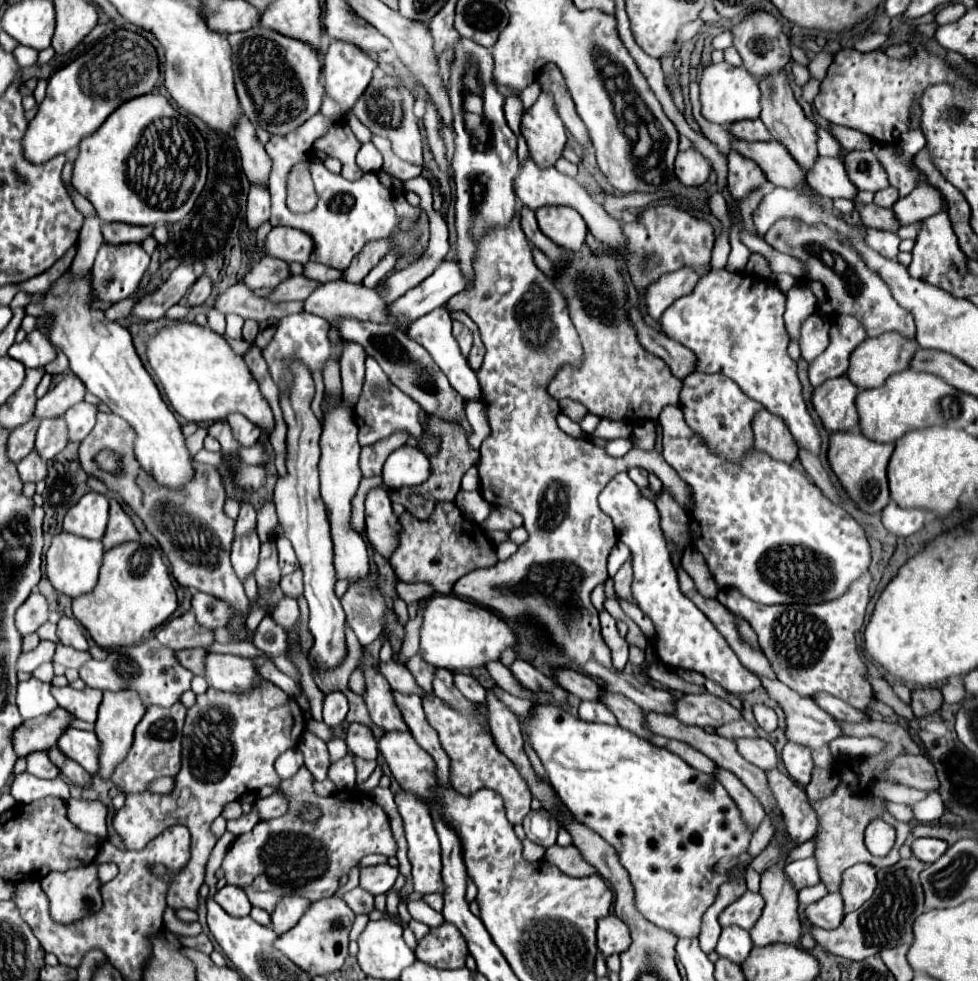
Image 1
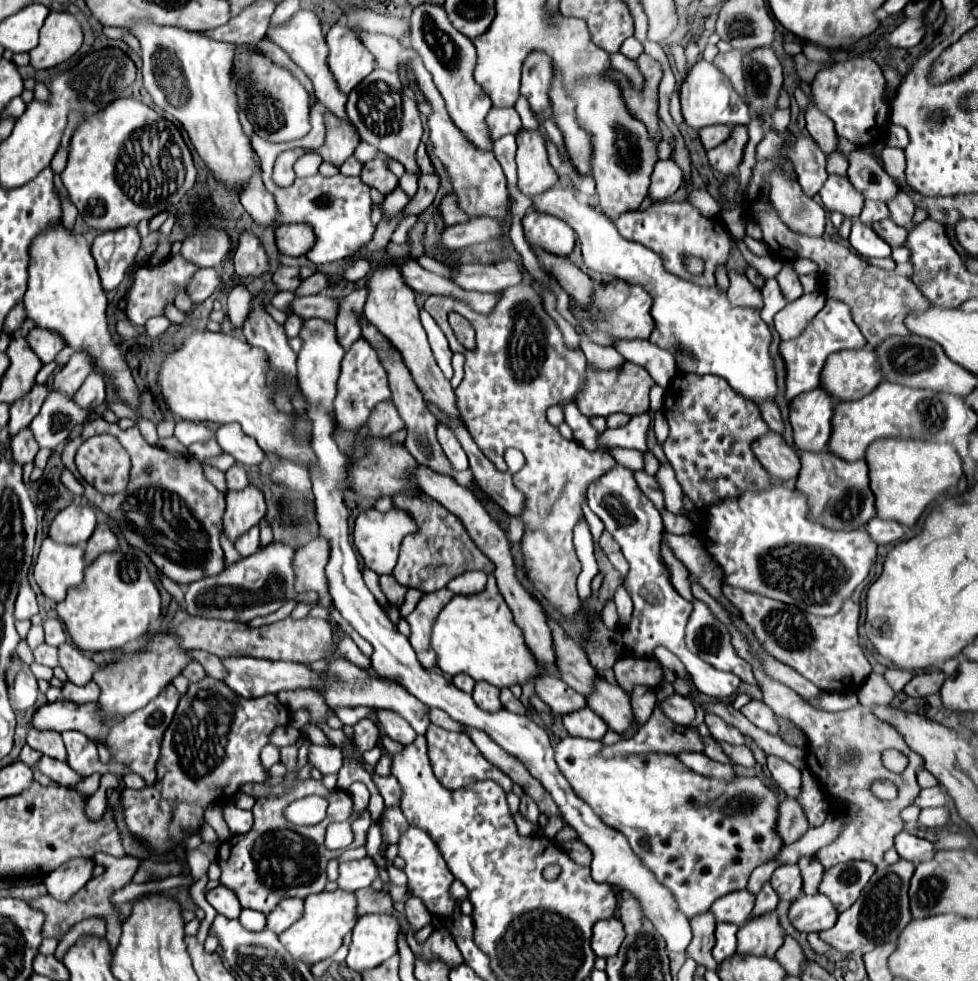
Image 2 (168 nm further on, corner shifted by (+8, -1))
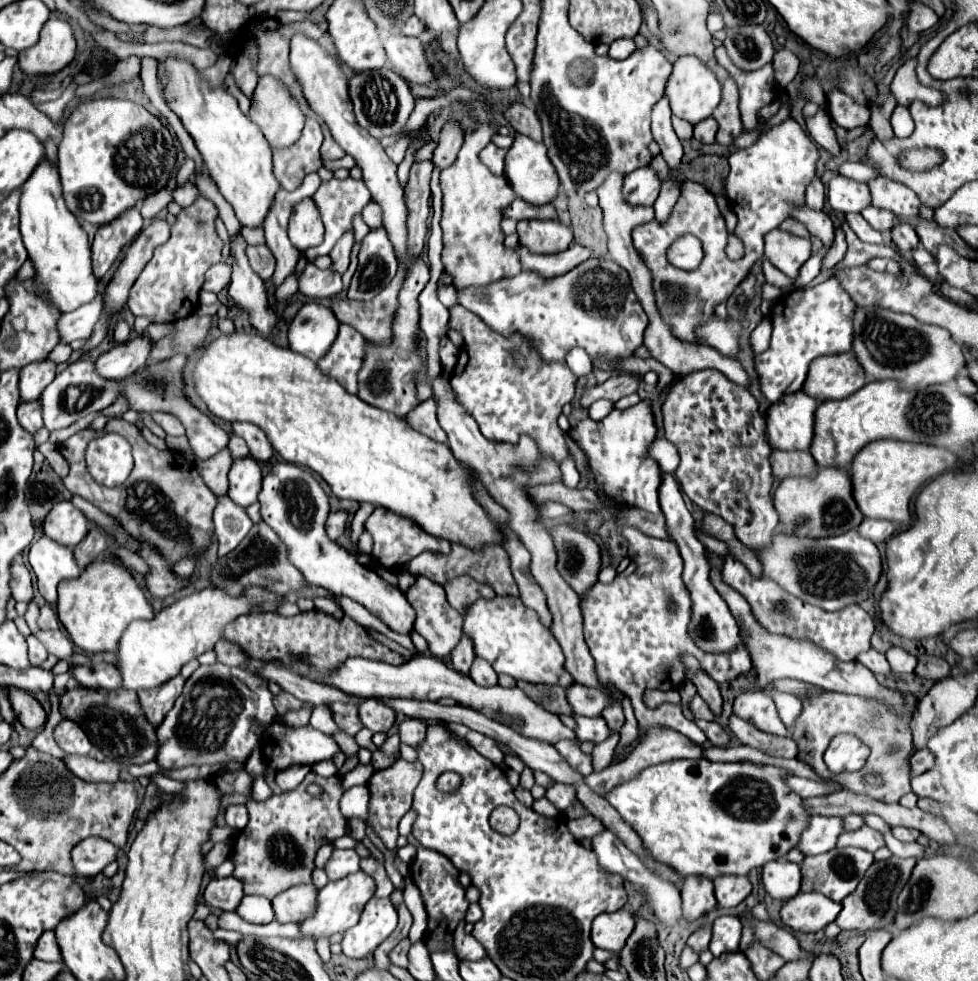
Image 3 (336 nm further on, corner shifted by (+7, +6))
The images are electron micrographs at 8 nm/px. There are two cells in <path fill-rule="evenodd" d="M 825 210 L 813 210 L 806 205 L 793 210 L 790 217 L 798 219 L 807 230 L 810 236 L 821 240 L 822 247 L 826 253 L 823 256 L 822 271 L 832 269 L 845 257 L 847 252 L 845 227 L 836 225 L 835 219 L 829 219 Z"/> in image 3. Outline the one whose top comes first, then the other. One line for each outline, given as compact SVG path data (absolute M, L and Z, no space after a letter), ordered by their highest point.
M804 205L793 210L790 217L798 219L809 230L810 236L814 235L821 240L822 247L828 251L833 247L835 241L836 221L833 217L831 221L829 215L825 215L826 213L825 210L813 210Z
M836 225L836 235L833 247L826 251L823 256L822 271L832 269L845 257L847 252L845 227Z

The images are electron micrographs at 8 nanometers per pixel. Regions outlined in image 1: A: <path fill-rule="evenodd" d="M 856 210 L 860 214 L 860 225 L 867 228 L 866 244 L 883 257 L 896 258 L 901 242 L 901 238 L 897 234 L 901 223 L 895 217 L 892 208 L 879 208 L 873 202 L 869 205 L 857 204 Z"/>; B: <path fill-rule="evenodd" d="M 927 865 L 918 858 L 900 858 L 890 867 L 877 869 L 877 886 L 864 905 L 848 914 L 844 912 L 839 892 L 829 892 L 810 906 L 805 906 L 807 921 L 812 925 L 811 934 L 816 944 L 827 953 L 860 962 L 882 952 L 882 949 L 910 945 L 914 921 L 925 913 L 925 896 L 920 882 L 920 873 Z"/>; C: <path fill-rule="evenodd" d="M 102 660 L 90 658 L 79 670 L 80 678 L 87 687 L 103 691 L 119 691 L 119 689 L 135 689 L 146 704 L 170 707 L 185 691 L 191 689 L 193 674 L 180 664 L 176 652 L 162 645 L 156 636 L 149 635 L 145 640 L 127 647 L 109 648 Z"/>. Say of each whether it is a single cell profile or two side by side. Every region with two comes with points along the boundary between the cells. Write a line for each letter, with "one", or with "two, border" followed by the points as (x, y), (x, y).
A: two, border (867, 228), (873, 227), (896, 233)
B: two, border (845, 914), (839, 925), (833, 928), (812, 926)
C: one

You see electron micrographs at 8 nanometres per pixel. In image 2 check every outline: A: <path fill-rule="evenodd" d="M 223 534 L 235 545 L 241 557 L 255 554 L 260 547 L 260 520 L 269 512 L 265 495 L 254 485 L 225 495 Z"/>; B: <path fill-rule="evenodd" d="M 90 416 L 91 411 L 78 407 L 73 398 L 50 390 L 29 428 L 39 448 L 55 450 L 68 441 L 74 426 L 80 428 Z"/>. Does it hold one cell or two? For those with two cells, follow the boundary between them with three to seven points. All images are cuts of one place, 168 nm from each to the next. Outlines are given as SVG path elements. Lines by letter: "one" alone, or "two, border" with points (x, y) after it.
A: two, border (258, 525), (255, 524), (247, 530), (235, 544)
B: one

